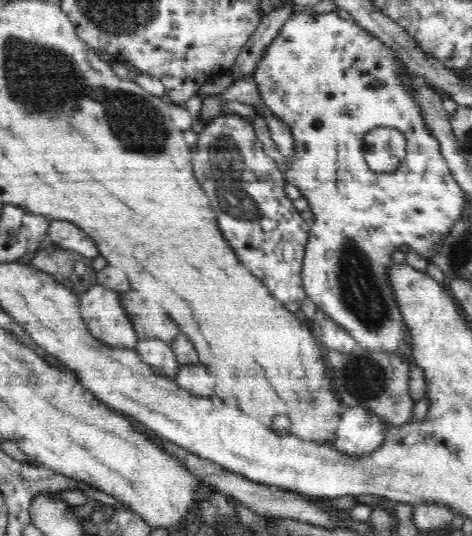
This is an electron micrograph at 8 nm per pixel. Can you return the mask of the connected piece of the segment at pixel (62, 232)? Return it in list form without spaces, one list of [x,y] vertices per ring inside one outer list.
[[[58,219],[50,220],[47,235],[52,238],[53,244],[61,249],[74,251],[92,259],[99,255],[94,241],[88,235],[84,235],[84,231],[74,223]]]

